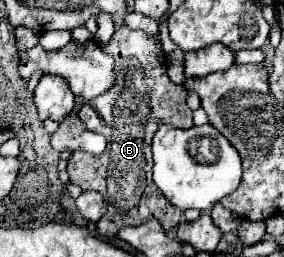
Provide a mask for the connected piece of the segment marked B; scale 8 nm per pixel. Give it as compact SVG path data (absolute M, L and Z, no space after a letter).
M118 28L112 34L110 42L102 50L114 58L116 82L104 92L104 96L96 96L86 106L82 106L78 116L86 124L88 130L92 130L96 134L102 134L106 138L108 146L106 146L102 156L90 156L88 152L74 152L70 156L68 168L66 168L68 174L70 174L70 182L78 184L82 190L96 190L96 192L100 192L104 196L104 200L108 204L108 212L96 224L98 232L102 236L112 240L122 226L132 226L132 224L136 226L136 224L146 222L148 218L160 220L162 228L168 232L170 228L180 224L182 210L174 208L162 196L162 192L158 192L158 186L152 180L152 136L154 136L154 132L156 132L160 122L168 122L168 124L178 126L178 128L194 126L192 110L186 104L188 92L184 90L182 84L174 84L168 78L166 68L158 60L158 56L160 56L158 44L152 38L148 38L144 32L134 32L134 30L128 30L128 28Z

